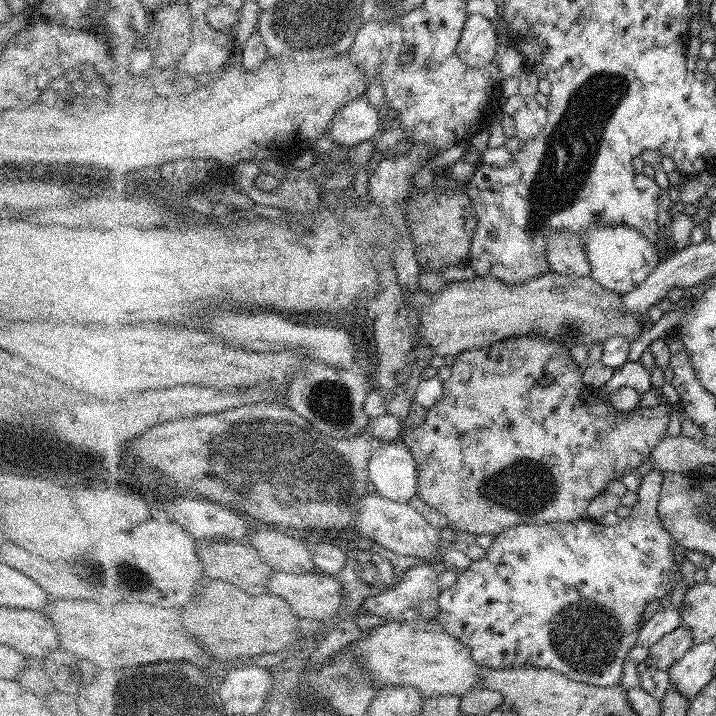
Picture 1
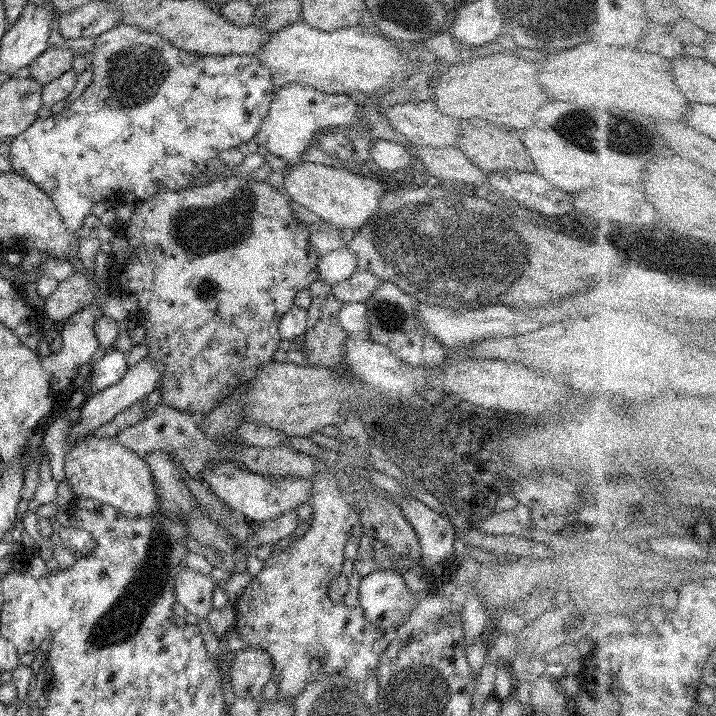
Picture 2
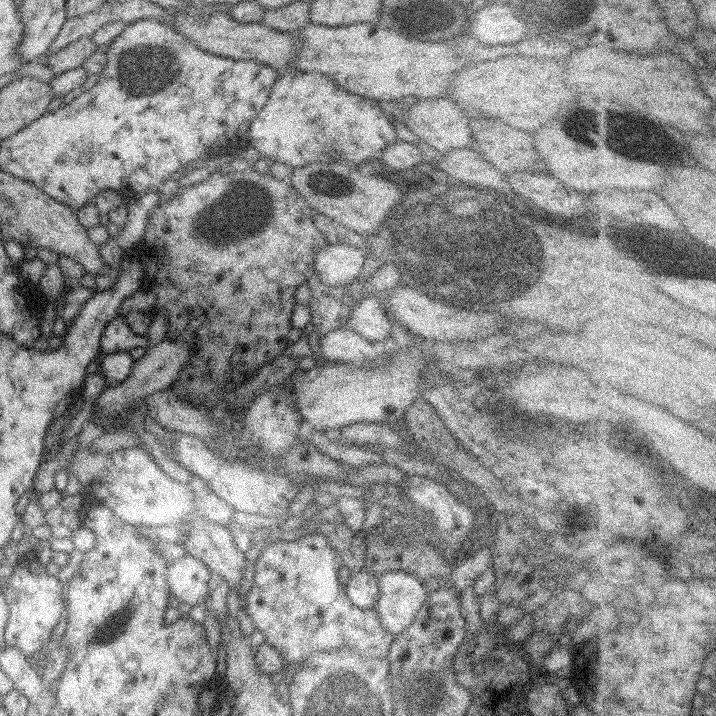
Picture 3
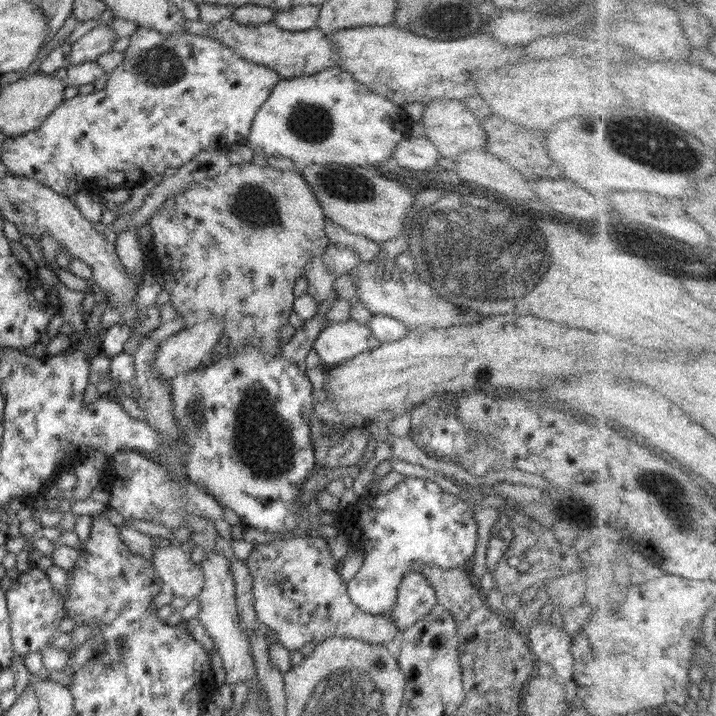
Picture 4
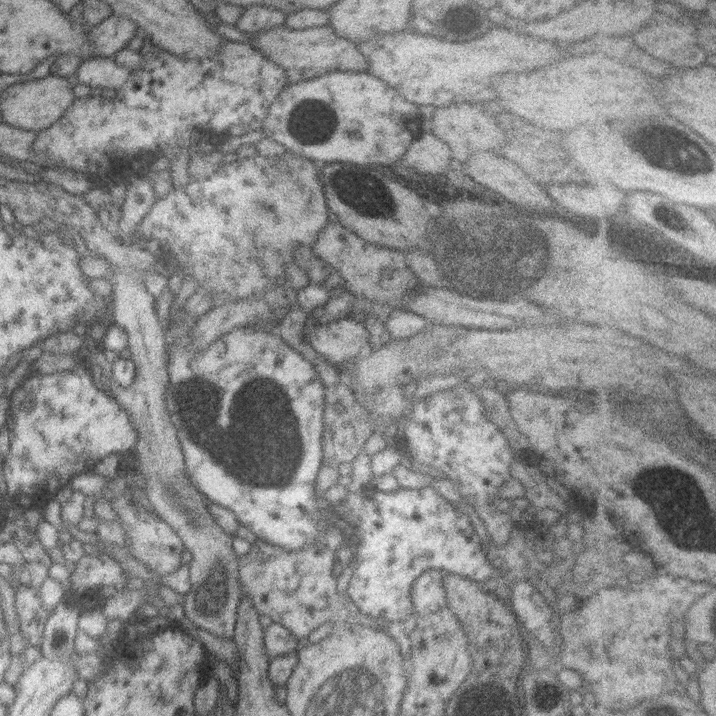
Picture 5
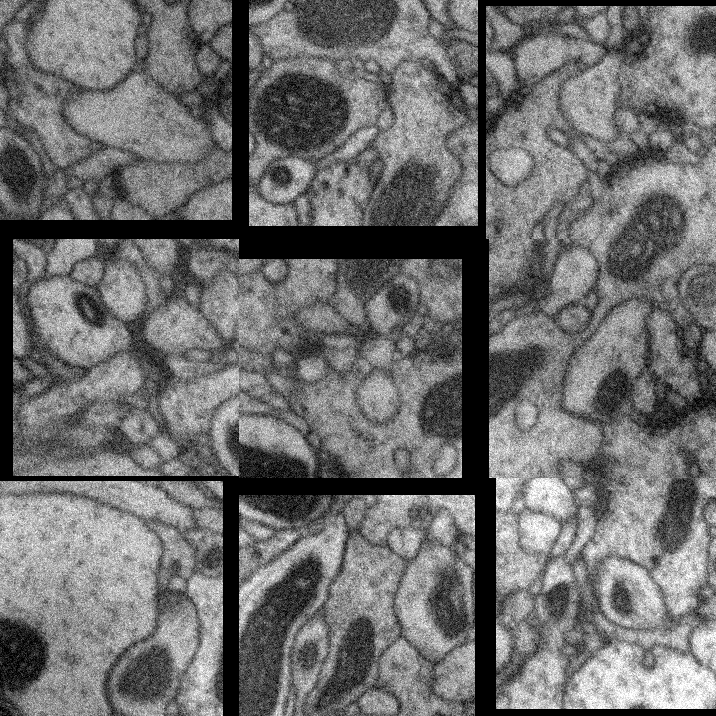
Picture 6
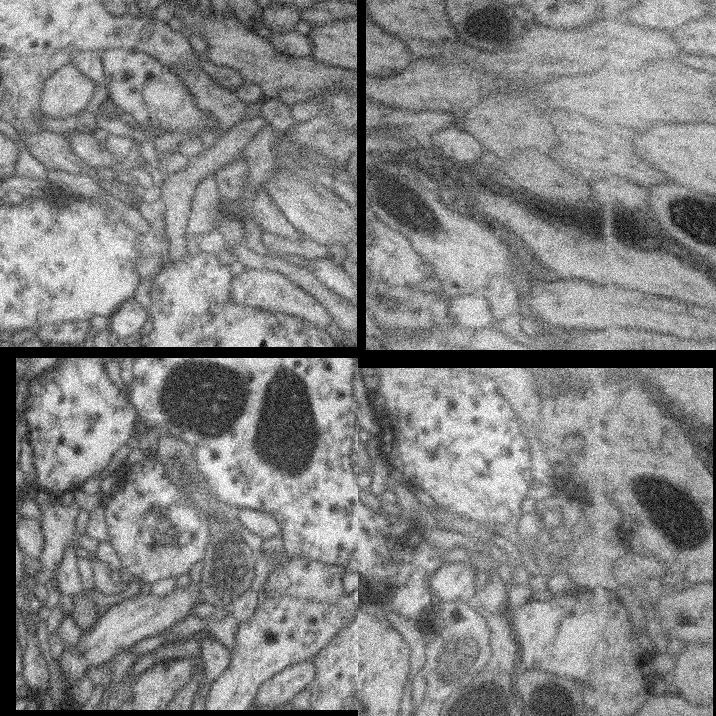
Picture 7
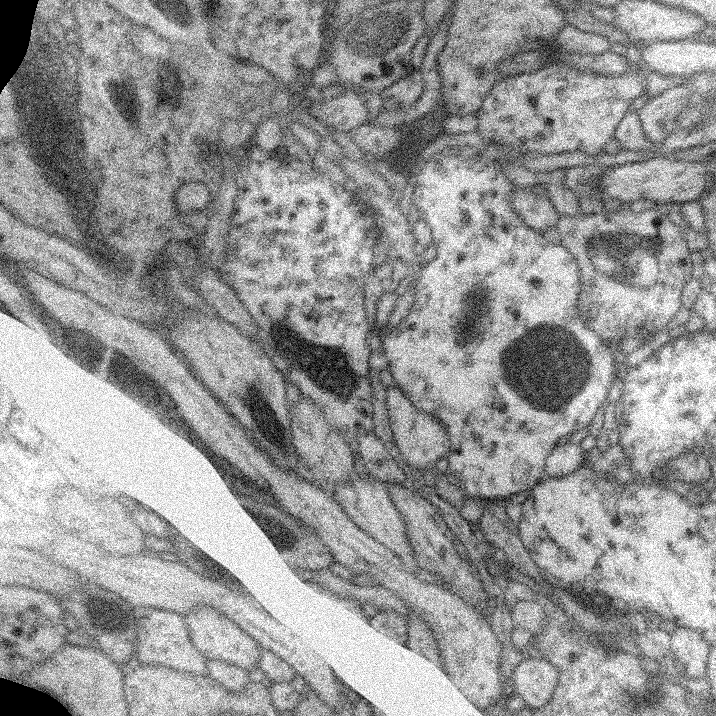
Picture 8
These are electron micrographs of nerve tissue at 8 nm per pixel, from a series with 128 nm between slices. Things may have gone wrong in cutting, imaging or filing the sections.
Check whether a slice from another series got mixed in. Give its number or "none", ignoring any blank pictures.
6

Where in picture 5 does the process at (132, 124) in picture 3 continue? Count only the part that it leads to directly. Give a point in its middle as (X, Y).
(170, 100)

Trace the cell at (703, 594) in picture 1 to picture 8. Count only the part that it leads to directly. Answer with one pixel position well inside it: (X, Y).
(535, 681)

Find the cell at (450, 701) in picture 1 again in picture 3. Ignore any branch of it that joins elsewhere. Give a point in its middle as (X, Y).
(291, 18)

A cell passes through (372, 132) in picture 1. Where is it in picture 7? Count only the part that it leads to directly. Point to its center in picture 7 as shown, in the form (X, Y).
(453, 583)

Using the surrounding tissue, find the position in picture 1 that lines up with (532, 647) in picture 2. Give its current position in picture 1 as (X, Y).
(191, 65)

